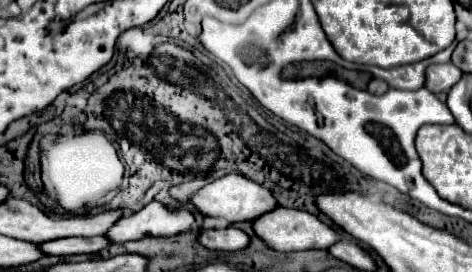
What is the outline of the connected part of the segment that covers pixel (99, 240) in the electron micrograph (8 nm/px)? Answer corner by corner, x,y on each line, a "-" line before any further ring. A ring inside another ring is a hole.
92,236
92,238
60,238
42,244
46,254
50,256
68,256
68,254
98,254
104,248
112,246
108,236

